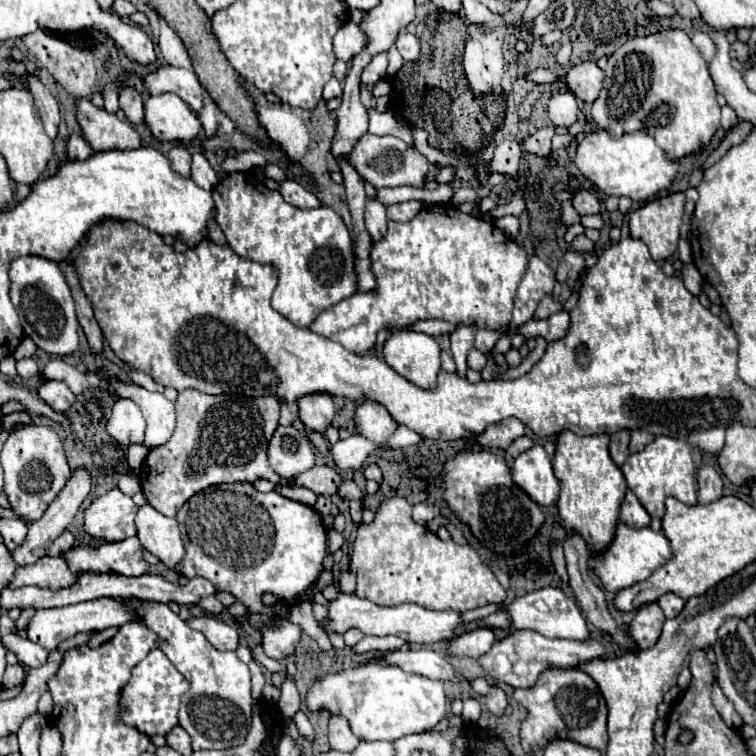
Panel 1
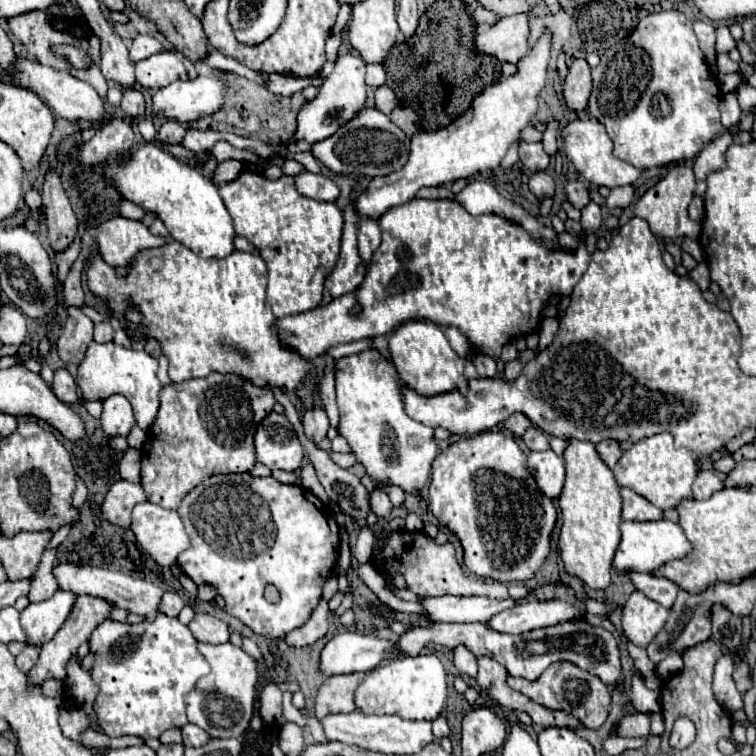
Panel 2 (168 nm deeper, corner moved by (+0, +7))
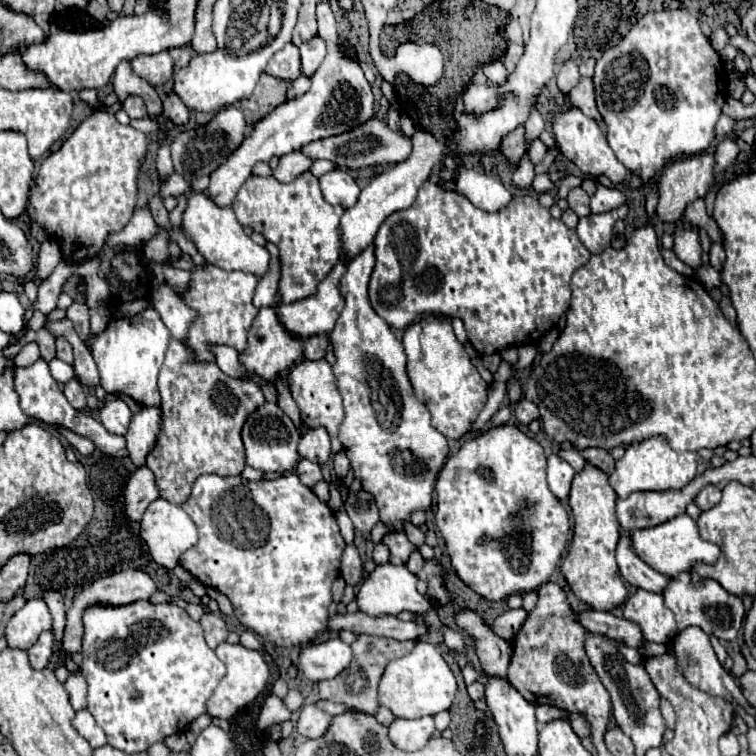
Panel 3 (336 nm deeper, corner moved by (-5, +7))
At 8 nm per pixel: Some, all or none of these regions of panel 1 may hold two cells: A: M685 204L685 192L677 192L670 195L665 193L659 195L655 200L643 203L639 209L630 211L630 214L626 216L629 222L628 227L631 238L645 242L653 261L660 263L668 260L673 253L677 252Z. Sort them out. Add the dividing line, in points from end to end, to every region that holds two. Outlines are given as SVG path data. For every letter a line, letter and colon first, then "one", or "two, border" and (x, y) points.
A: one

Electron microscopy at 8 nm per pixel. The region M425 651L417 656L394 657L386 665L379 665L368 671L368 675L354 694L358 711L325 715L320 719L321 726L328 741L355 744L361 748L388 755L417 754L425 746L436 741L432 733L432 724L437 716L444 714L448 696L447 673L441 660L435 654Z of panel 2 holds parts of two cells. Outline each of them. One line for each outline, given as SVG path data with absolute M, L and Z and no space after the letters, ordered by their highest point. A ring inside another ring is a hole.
M435 654L394 657L386 665L368 671L354 694L358 711L365 715L396 715L408 720L433 721L444 714L448 696L447 673Z
M361 711L325 715L320 719L328 741L355 744L361 748L388 755L417 754L436 741L432 724L428 720L408 720L396 715L365 715Z

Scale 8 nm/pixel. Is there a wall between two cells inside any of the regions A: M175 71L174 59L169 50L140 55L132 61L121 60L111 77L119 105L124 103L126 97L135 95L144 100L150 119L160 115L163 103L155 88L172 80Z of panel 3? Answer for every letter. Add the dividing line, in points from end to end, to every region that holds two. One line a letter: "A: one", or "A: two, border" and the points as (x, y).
A: two, border (131, 61), (131, 67), (143, 79), (155, 87)

